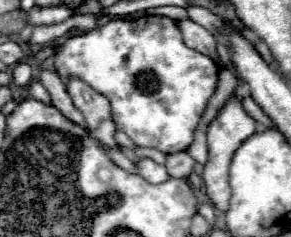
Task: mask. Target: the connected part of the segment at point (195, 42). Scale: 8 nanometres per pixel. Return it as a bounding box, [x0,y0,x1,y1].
[178,20,220,66]

